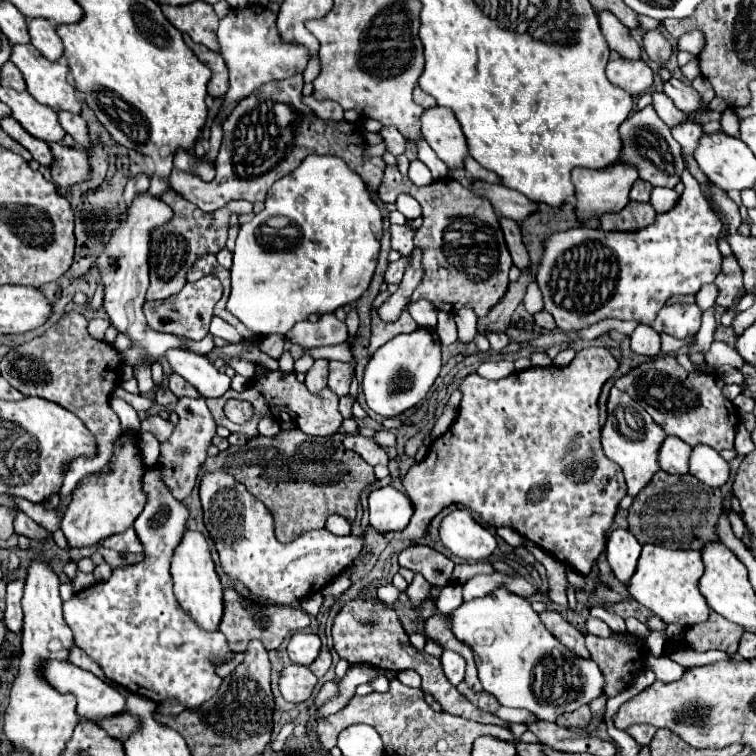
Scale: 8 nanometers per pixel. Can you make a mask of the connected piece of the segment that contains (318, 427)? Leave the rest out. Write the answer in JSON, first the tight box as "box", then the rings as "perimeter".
{"box":[207,372,343,438],"perimeter":[[[269,372],[267,376],[263,376],[261,380],[257,380],[257,384],[251,382],[245,392],[239,394],[239,392],[233,392],[233,390],[231,390],[231,394],[235,394],[235,398],[239,398],[239,400],[247,400],[247,402],[253,406],[253,418],[251,418],[249,422],[245,422],[243,426],[237,426],[237,424],[233,424],[233,422],[225,420],[223,406],[225,406],[227,400],[221,400],[221,398],[209,400],[207,406],[209,406],[213,418],[215,418],[215,422],[217,422],[219,426],[225,426],[229,432],[243,432],[243,434],[247,434],[249,438],[255,438],[255,436],[259,434],[259,432],[257,432],[257,422],[259,422],[259,418],[263,418],[263,416],[277,418],[279,412],[289,412],[291,418],[299,424],[299,428],[301,428],[305,434],[309,434],[309,436],[333,436],[333,434],[339,430],[341,422],[343,422],[343,416],[339,414],[338,409],[339,398],[334,392],[326,387],[323,389],[323,392],[319,392],[319,394],[311,394],[311,392],[305,388],[304,383],[295,380],[293,374],[289,374],[289,376],[283,378],[279,372]]]}

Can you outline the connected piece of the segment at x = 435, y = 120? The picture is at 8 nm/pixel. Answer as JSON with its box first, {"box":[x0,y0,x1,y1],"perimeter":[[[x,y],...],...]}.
{"box":[421,106,467,166],"perimeter":[[[435,106],[423,112],[421,116],[421,132],[435,154],[449,166],[463,166],[463,158],[467,156],[467,142],[463,130],[455,118],[453,110]]]}

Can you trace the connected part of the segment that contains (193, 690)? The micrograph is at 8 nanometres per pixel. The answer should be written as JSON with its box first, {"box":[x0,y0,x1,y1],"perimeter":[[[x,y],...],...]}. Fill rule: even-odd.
{"box":[63,468,233,708],"perimeter":[[[149,468],[143,474],[143,488],[147,494],[147,502],[143,512],[135,520],[133,528],[139,534],[141,544],[145,548],[145,560],[141,564],[117,568],[113,570],[107,582],[97,582],[87,590],[77,592],[73,598],[63,602],[63,616],[67,626],[75,634],[75,644],[103,668],[109,680],[121,684],[133,694],[151,698],[157,704],[165,702],[167,698],[177,698],[187,708],[197,708],[209,698],[213,698],[221,684],[221,678],[215,674],[217,666],[211,664],[211,658],[213,656],[233,658],[233,654],[229,652],[227,640],[221,632],[207,634],[207,630],[199,630],[199,626],[191,622],[191,616],[181,610],[179,602],[175,602],[169,564],[173,558],[173,550],[181,542],[183,532],[187,528],[189,510],[185,508],[185,504],[173,498],[173,494],[161,482],[159,472],[155,468]]]}

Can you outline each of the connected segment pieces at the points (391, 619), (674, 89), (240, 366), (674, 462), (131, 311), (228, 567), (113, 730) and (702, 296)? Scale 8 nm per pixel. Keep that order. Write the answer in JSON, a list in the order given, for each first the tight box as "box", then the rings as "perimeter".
[{"box":[333,598,505,726],"perimeter":[[[355,598],[349,600],[339,614],[335,616],[333,622],[333,648],[337,650],[337,654],[347,660],[351,666],[353,664],[367,664],[373,668],[383,668],[383,670],[391,670],[391,672],[399,672],[399,670],[415,670],[421,678],[421,690],[423,692],[431,692],[435,696],[435,700],[443,706],[443,712],[453,714],[453,716],[461,716],[467,720],[475,720],[479,724],[499,724],[505,726],[503,720],[495,718],[489,712],[479,710],[477,706],[473,706],[443,674],[441,662],[435,656],[429,656],[427,652],[419,652],[409,644],[409,636],[403,630],[393,606],[383,604],[379,598]]]},{"box":[663,78,709,112],"perimeter":[[[671,78],[669,82],[665,82],[663,92],[673,100],[673,104],[683,110],[683,112],[705,112],[709,110],[707,104],[703,104],[699,92],[687,84],[687,82],[679,82],[677,78]]]},{"box":[229,360,255,378],"perimeter":[[[231,360],[229,366],[231,366],[237,374],[241,374],[241,376],[245,376],[245,378],[251,378],[253,372],[255,372],[255,364],[249,362],[249,360]]]},{"box":[659,436,691,474],"perimeter":[[[667,436],[659,450],[659,464],[669,474],[687,474],[689,472],[689,456],[691,446],[675,436]]]},{"box":[97,192,189,366],"perimeter":[[[147,192],[139,194],[133,200],[131,208],[127,208],[125,220],[119,222],[119,228],[115,230],[109,244],[105,246],[103,254],[97,258],[99,276],[101,276],[103,286],[105,286],[103,306],[105,306],[107,314],[109,314],[109,318],[111,318],[111,324],[119,332],[127,334],[133,340],[133,346],[123,352],[125,364],[129,364],[129,366],[139,364],[139,362],[153,364],[153,362],[157,362],[159,356],[163,356],[163,352],[167,352],[171,348],[189,350],[189,346],[185,342],[181,342],[177,336],[161,334],[161,332],[151,330],[147,326],[145,318],[143,318],[143,312],[141,312],[141,306],[145,302],[145,292],[149,288],[149,264],[147,264],[149,236],[151,236],[151,230],[155,226],[167,224],[169,220],[171,220],[171,208],[163,200],[153,198]]]},{"box":[199,472,365,606],"perimeter":[[[207,472],[201,478],[199,494],[205,526],[217,546],[223,572],[273,604],[289,606],[307,594],[323,590],[345,568],[353,566],[365,550],[363,538],[353,534],[335,536],[325,528],[303,532],[293,542],[281,544],[273,534],[271,512],[227,472]]]},{"box":[97,714,139,742],"perimeter":[[[121,714],[121,716],[113,716],[107,718],[103,722],[97,722],[103,730],[107,730],[107,734],[111,734],[113,738],[125,742],[131,736],[131,730],[139,728],[139,718],[135,718],[133,714]]]},{"box":[696,283,718,311],"perimeter":[[[714,283],[705,284],[696,294],[696,304],[705,311],[715,304],[715,299],[718,296],[718,289]]]}]

